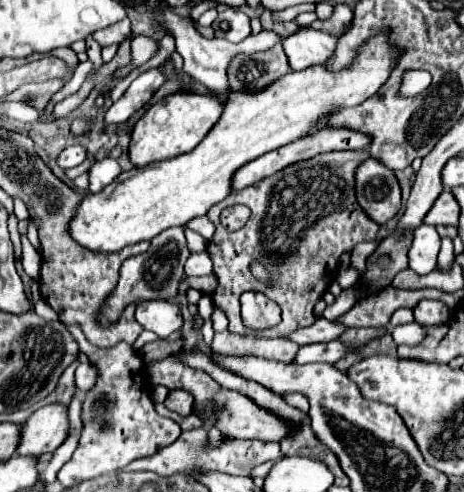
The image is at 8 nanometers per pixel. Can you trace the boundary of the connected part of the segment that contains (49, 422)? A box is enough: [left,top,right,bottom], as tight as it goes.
[17,404,69,454]

